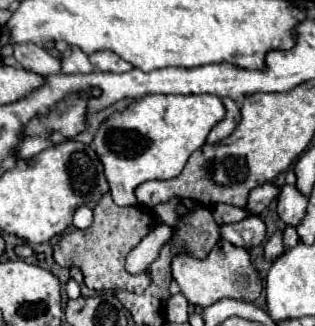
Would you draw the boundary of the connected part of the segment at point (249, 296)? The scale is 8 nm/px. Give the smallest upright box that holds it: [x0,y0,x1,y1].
[171,239,263,309]

